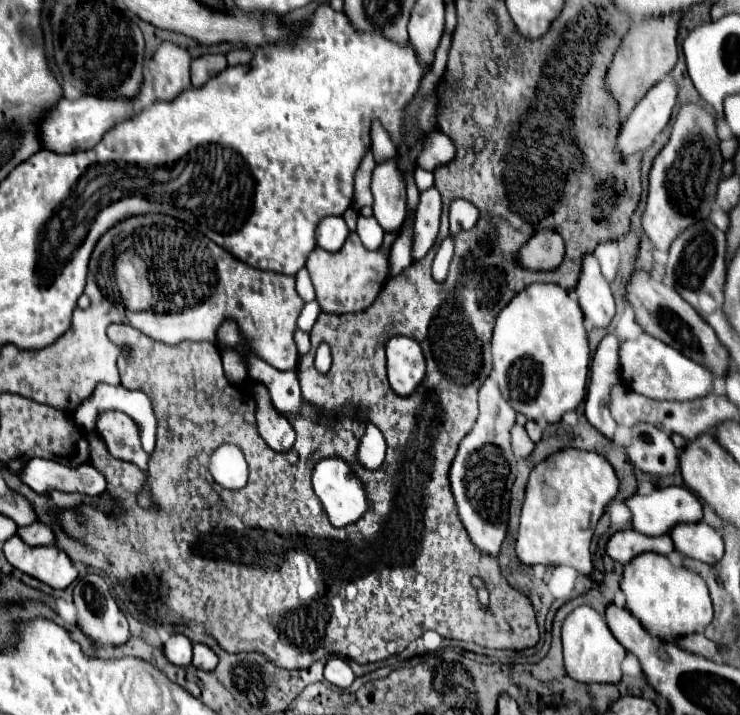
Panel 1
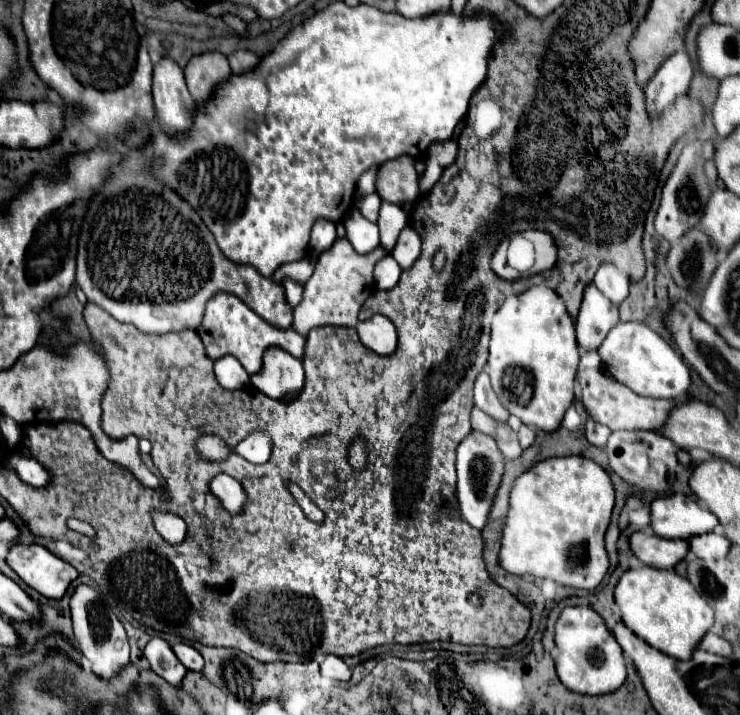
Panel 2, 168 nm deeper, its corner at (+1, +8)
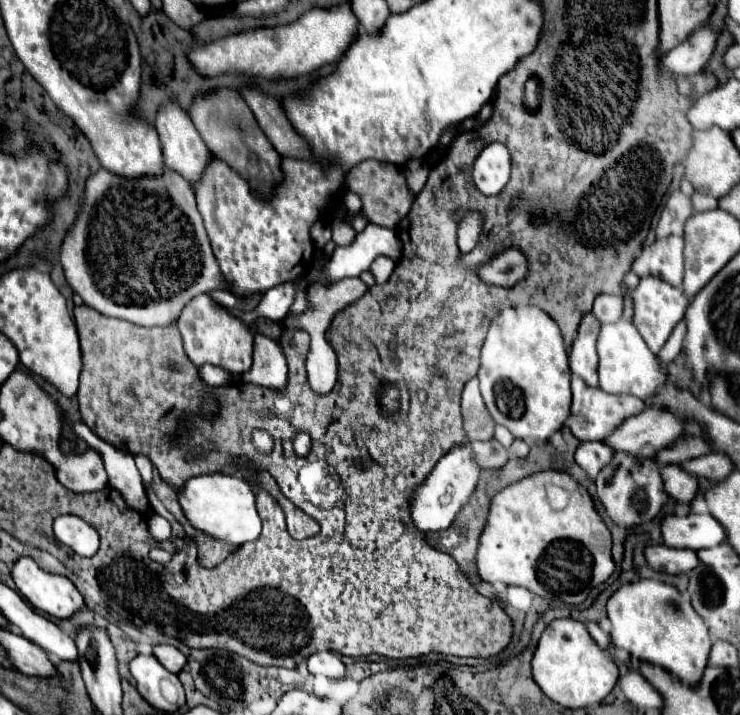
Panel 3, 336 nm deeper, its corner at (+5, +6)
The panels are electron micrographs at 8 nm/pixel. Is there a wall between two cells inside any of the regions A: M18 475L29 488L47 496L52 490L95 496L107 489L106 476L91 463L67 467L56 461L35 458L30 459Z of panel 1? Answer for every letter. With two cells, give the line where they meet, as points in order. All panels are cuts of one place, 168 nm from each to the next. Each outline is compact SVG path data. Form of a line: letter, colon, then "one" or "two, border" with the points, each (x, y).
A: one

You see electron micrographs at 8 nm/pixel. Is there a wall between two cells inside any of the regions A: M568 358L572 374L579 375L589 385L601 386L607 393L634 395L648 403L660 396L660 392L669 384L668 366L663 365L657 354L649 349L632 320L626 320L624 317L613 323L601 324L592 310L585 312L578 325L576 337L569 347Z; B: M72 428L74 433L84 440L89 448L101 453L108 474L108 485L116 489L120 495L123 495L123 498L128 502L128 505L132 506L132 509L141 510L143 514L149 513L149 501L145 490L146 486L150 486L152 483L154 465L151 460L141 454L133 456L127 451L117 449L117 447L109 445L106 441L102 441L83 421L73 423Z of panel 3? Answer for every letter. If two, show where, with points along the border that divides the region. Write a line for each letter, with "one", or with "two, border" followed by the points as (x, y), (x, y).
A: two, border (602, 324), (596, 341), (598, 385)
B: two, border (134, 456), (133, 460), (145, 486)

